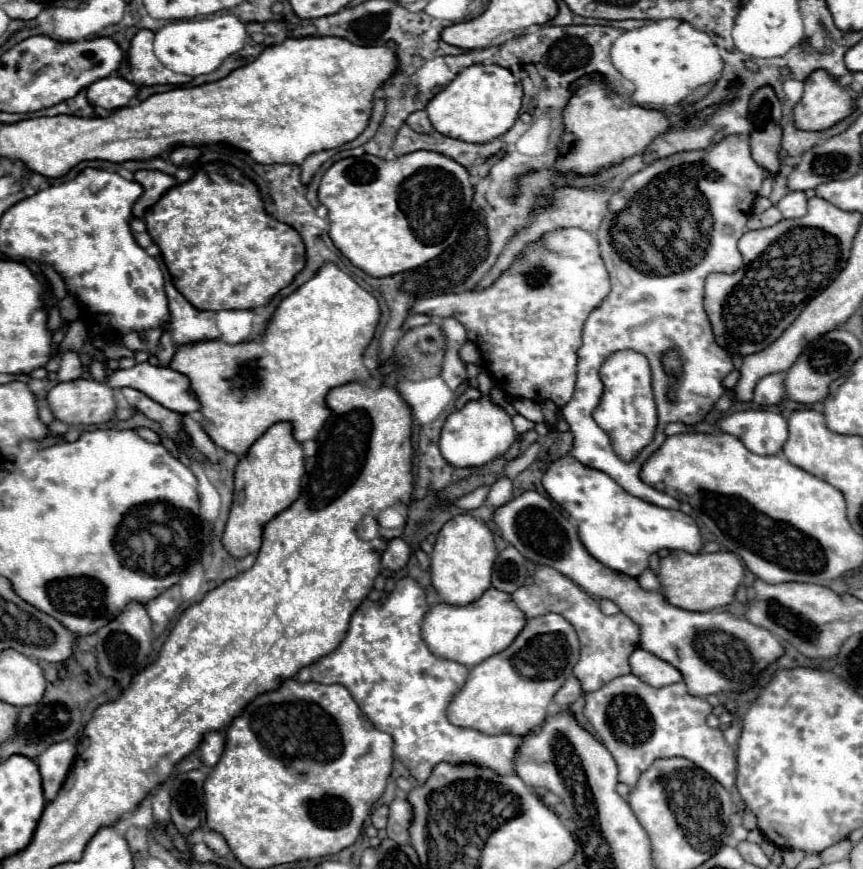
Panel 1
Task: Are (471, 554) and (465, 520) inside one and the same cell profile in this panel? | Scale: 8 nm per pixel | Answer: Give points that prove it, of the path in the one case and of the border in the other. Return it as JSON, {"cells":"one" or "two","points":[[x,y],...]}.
{"cells":"one","points":[[474,529]]}

